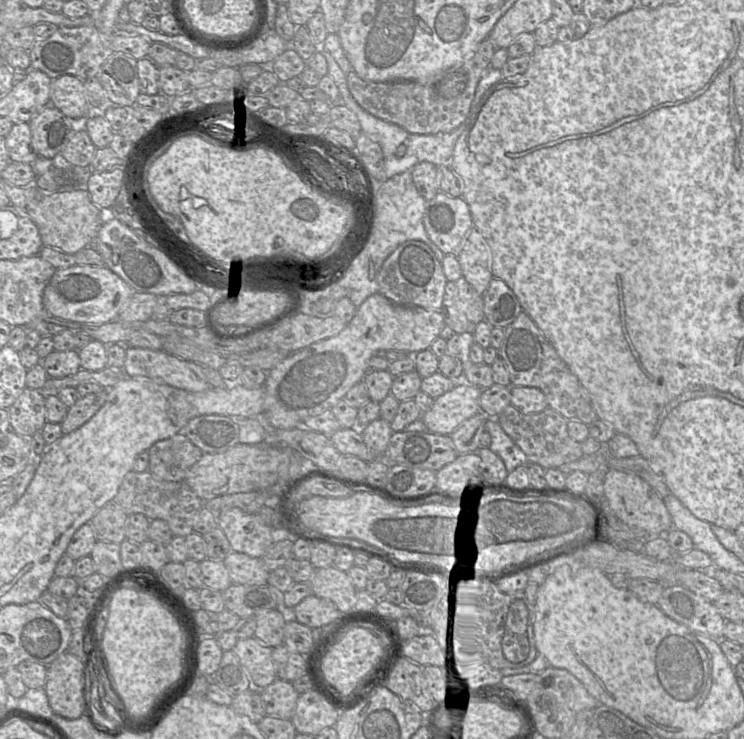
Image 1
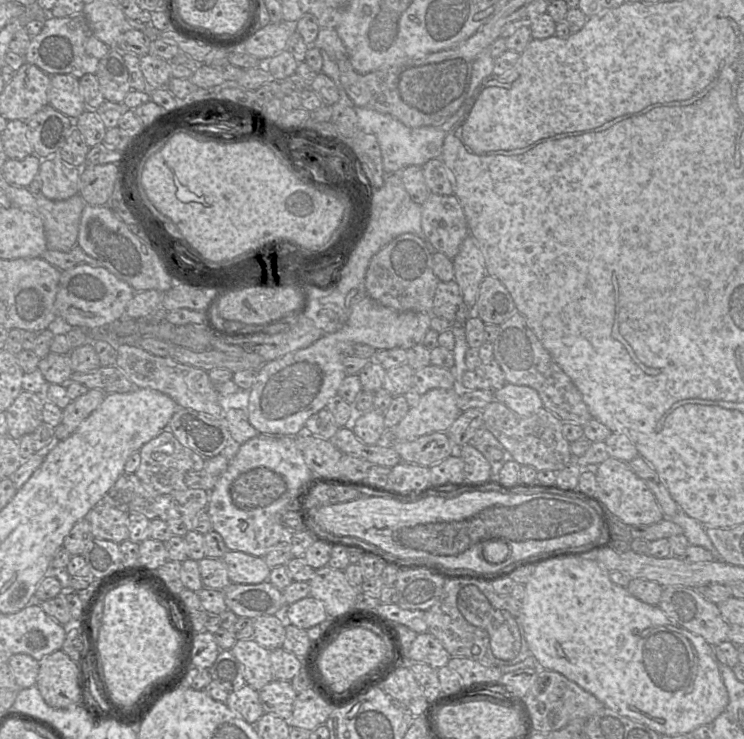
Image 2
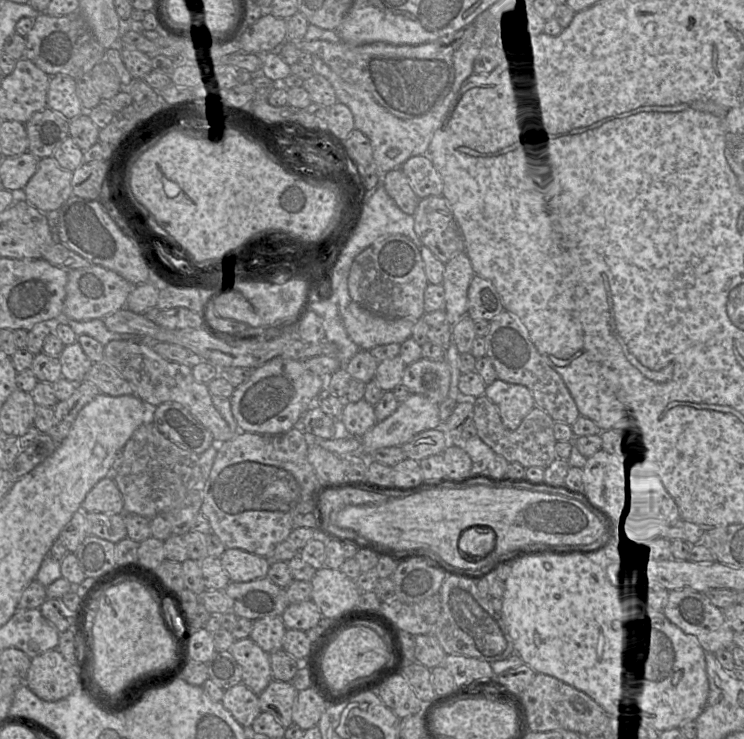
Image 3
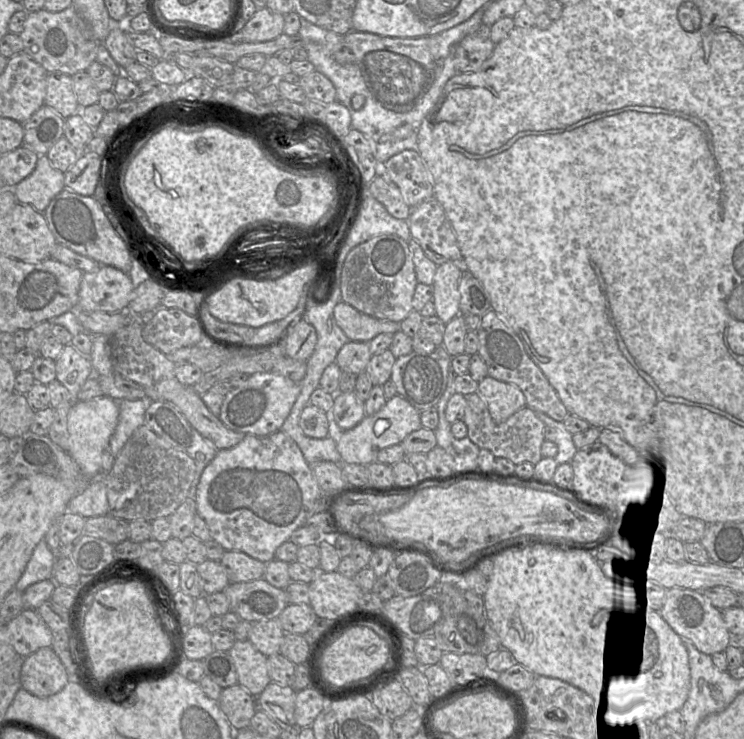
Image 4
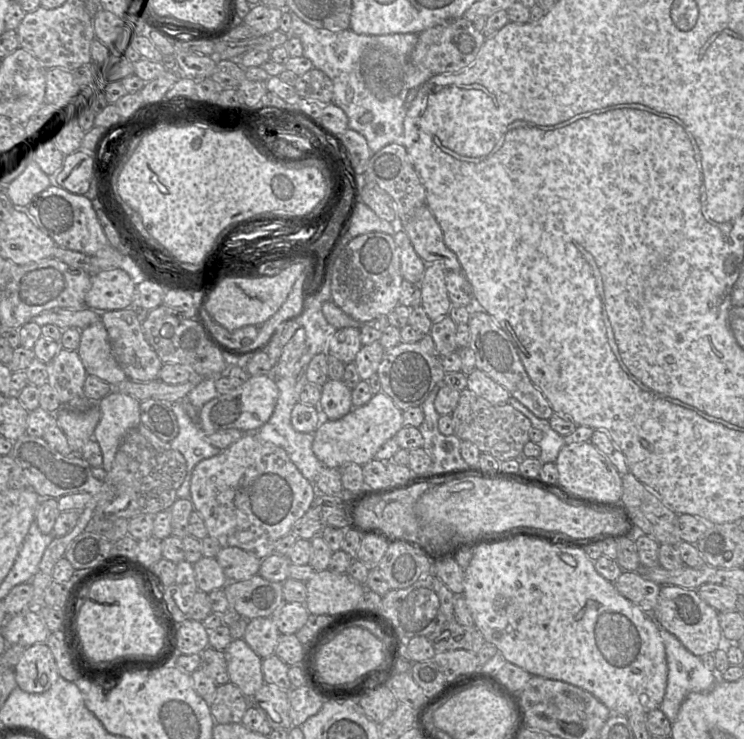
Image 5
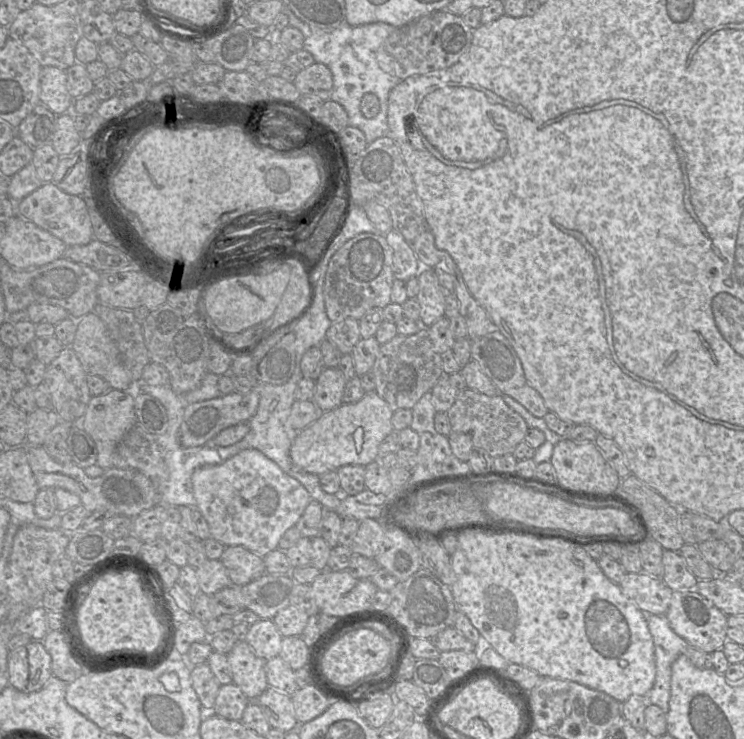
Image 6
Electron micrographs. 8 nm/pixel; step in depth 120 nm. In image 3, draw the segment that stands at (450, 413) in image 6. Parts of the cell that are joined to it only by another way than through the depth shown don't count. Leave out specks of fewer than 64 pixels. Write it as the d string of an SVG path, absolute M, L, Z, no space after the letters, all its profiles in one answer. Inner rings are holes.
M485 395L479 396L472 401L474 408L473 425L477 430L477 436L495 454L504 457L509 463L517 462L525 468L547 468L557 459L555 451L557 441L553 430L555 421L545 411L535 406L517 429L509 430L502 423L498 407Z

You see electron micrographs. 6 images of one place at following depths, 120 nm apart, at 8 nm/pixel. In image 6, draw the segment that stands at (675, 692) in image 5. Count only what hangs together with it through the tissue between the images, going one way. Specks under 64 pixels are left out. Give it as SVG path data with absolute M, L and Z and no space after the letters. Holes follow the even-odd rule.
M647 615L647 623L654 642L656 676L652 689L645 697L649 704L657 705L666 714L669 710L671 667L673 662L680 655L685 655L697 668L705 668L707 654L710 653L698 650L680 637L670 626L666 615Z

